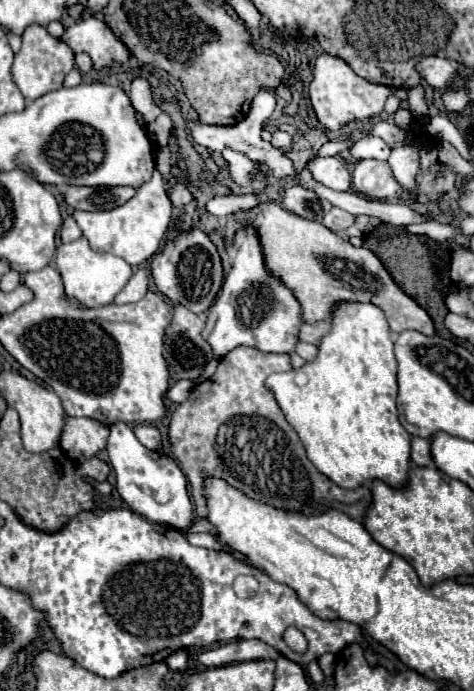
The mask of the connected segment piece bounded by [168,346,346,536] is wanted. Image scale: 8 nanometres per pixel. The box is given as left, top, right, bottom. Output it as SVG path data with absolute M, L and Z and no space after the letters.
M238 346L220 360L216 372L208 380L192 388L190 396L182 404L178 404L178 408L170 416L168 438L172 444L172 454L178 460L186 478L190 480L192 498L194 498L196 514L198 514L196 522L190 526L188 532L208 532L216 536L216 528L206 520L206 500L204 500L204 488L202 488L204 472L224 478L228 484L236 486L250 498L256 498L260 502L264 500L266 504L286 508L286 510L302 510L306 514L318 512L330 500L338 500L338 502L346 500L344 496L346 490L336 486L324 474L320 474L314 468L314 464L308 460L296 430L286 422L272 392L264 388L264 380L270 374L280 372L280 370L290 370L290 368L292 364L290 364L288 354L266 354L248 346Z

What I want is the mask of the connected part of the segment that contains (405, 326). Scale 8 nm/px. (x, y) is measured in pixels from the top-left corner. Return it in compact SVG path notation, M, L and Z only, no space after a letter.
M260 202L250 210L236 210L230 214L224 226L226 248L234 244L234 234L246 226L252 226L258 234L266 270L298 298L304 322L328 320L336 302L352 300L380 306L394 334L404 330L418 330L426 336L434 334L428 312L396 286L382 262L368 248L356 248L346 238L330 232L324 224L290 214L276 202Z

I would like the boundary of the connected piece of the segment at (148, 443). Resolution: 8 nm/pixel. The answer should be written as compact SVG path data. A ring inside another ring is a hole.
M136 424L136 426L132 428L132 432L136 434L136 438L138 438L148 450L156 450L158 444L160 444L160 440L162 440L158 428L152 426L152 424Z

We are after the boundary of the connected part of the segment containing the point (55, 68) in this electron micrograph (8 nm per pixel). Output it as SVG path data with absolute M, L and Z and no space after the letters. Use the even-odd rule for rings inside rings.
M30 24L22 34L22 48L14 56L14 64L12 64L10 72L12 72L12 80L18 86L18 90L22 92L22 96L26 100L36 100L46 92L62 88L62 82L72 68L74 68L74 52L70 50L70 46L66 46L66 42L50 36L44 26Z

